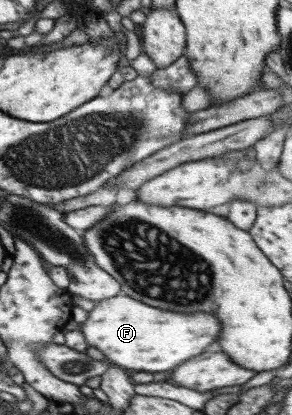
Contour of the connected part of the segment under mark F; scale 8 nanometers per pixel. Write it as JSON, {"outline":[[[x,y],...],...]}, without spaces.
{"outline":[[[123,293],[96,302],[88,312],[88,318],[78,327],[85,335],[87,344],[102,351],[112,365],[130,373],[162,373],[175,369],[184,361],[213,349],[223,326],[214,313],[168,311],[152,307]]]}

